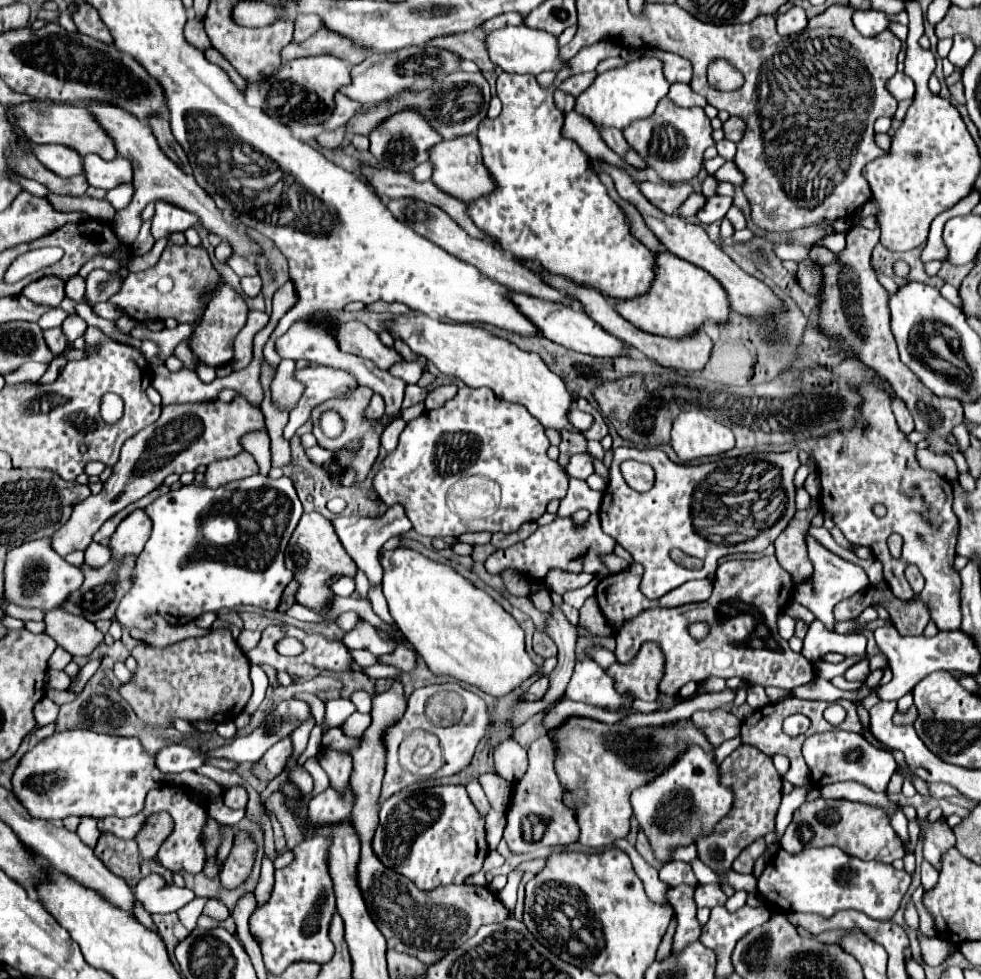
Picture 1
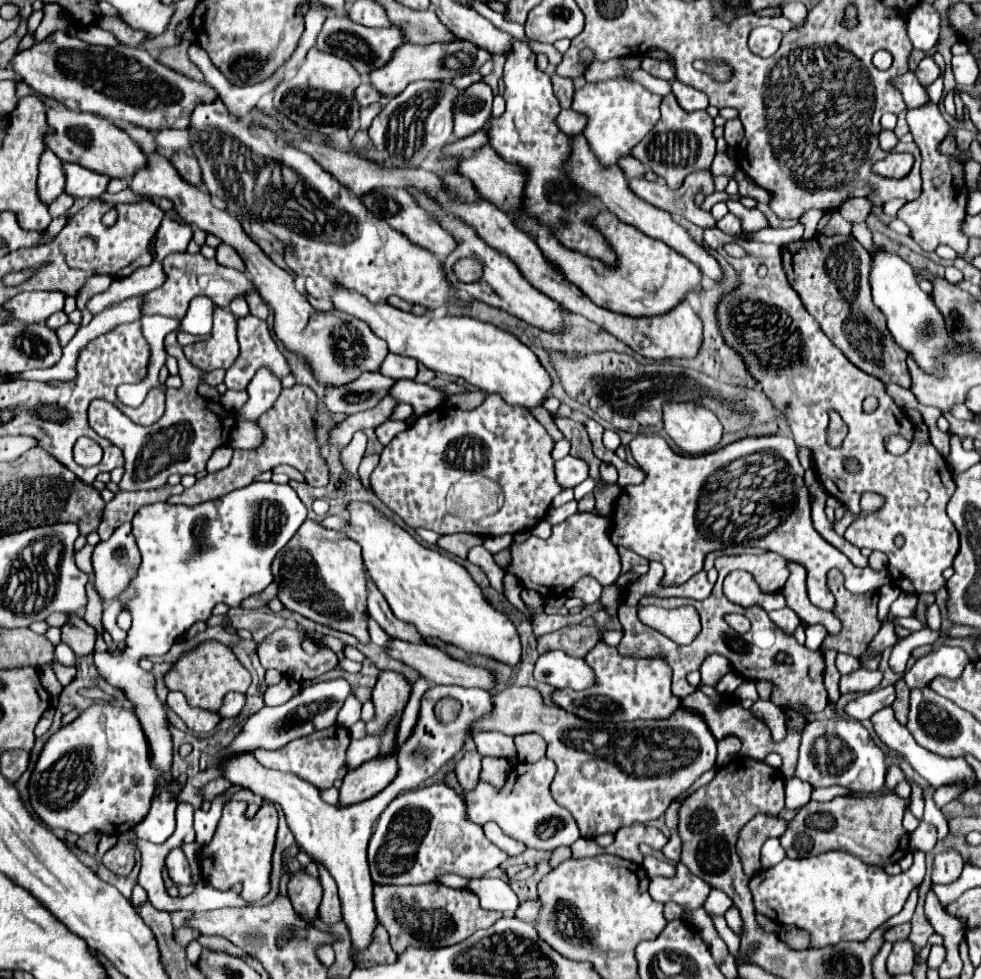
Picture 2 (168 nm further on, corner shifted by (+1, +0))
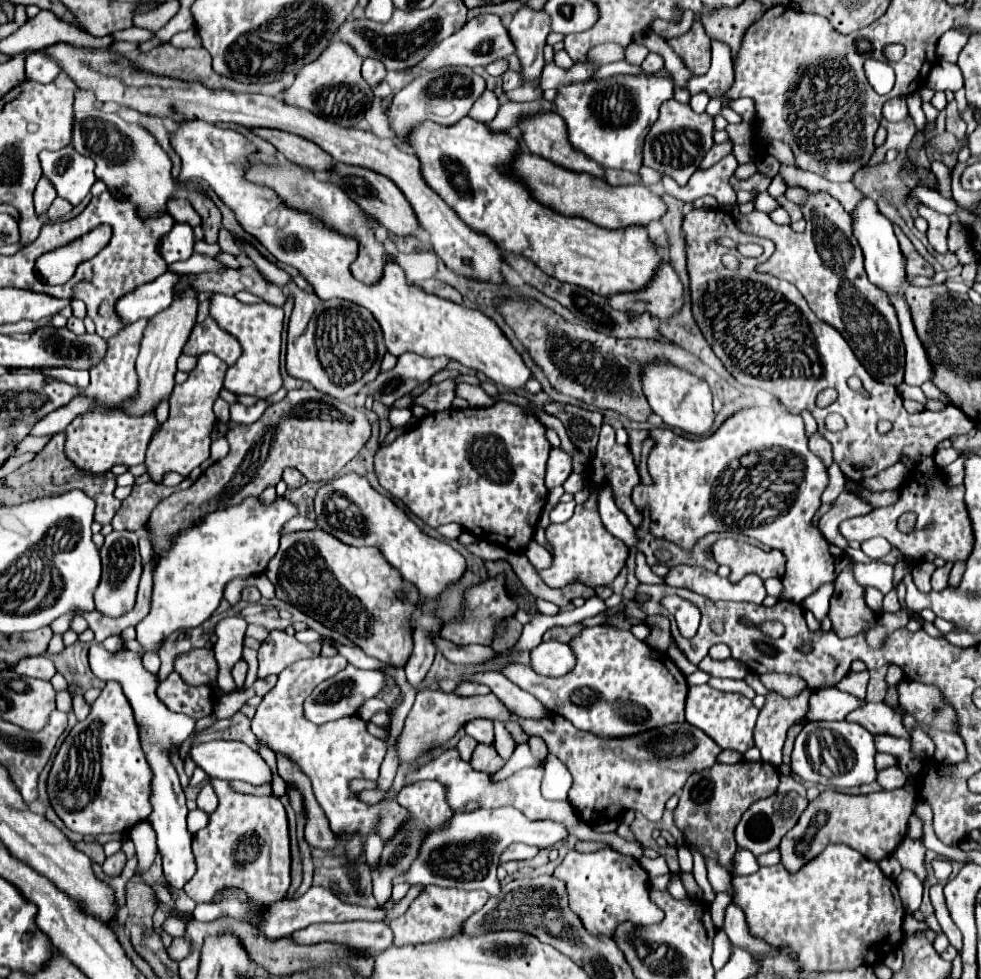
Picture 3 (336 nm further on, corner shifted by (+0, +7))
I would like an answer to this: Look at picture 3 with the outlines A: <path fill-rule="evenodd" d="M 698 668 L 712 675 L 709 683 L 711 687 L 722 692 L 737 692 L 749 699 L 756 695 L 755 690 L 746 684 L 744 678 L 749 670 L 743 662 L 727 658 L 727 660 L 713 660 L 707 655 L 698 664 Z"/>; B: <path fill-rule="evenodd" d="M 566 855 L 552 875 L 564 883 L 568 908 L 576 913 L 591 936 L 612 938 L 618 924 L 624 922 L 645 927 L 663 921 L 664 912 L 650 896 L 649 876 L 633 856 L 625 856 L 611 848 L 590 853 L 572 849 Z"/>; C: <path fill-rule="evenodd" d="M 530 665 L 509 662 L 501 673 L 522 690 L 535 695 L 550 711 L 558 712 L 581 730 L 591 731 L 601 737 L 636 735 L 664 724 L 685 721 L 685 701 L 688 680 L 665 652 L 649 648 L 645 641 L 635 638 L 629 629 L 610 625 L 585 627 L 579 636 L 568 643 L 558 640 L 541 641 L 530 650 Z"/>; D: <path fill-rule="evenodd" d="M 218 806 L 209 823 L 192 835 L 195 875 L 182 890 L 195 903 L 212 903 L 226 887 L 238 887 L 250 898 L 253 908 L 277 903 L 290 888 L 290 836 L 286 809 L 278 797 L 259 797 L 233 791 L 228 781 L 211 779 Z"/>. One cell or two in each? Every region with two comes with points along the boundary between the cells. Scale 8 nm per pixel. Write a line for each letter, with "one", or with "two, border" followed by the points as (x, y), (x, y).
A: two, border (712, 677), (728, 677), (743, 679)
B: one
C: two, border (568, 643), (576, 661), (565, 675), (542, 675), (536, 673), (530, 664)
D: one

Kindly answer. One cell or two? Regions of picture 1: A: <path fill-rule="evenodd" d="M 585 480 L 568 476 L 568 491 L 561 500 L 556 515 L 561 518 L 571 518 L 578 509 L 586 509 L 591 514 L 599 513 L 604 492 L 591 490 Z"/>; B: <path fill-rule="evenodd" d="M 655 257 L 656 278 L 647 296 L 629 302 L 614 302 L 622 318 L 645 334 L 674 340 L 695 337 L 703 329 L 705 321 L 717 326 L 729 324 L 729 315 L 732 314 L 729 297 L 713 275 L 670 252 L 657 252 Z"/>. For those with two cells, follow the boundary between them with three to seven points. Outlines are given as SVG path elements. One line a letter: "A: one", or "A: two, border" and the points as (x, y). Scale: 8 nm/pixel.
A: one
B: one

